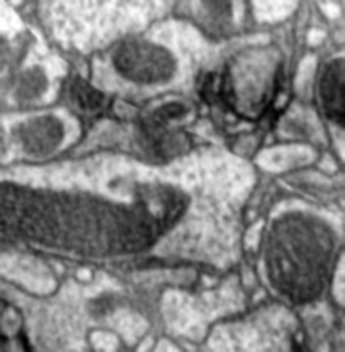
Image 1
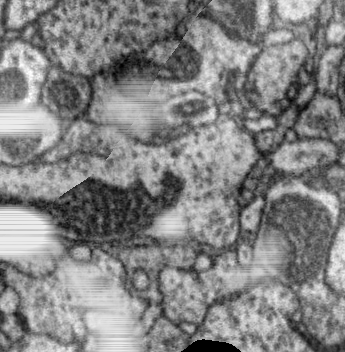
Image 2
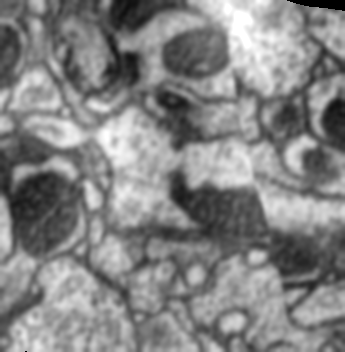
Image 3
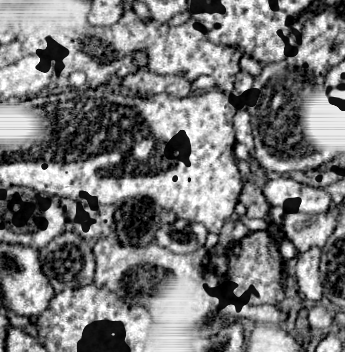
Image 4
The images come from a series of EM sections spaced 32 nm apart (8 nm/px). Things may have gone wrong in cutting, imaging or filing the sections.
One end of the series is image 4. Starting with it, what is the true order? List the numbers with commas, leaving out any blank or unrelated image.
4, 1, 2, 3

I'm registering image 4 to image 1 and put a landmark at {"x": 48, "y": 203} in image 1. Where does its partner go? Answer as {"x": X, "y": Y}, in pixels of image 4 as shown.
{"x": 36, "y": 147}

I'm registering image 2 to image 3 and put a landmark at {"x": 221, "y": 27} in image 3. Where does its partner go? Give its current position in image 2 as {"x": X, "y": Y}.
{"x": 128, "y": 54}

